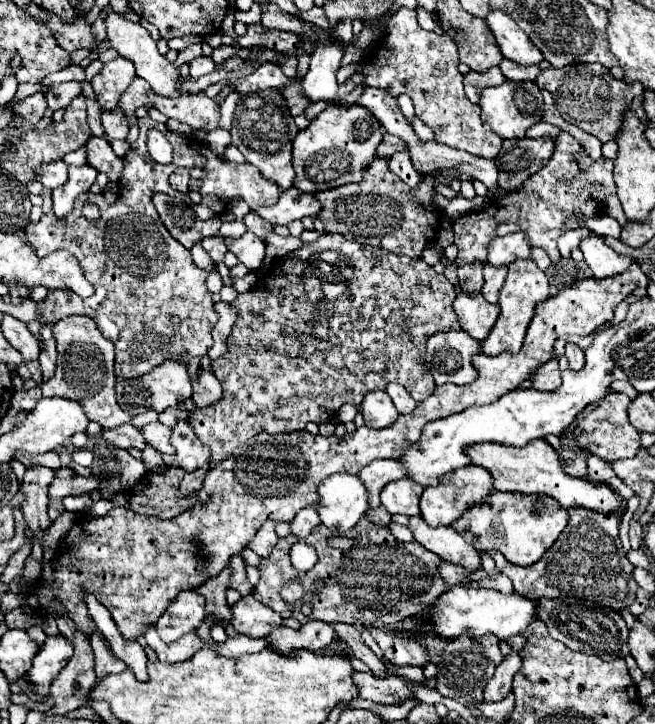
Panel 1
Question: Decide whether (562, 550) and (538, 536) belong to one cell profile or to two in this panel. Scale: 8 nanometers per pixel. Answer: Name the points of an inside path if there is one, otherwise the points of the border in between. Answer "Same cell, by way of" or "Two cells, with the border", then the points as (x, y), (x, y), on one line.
Two cells, with the border (507, 560), (512, 562), (512, 564), (523, 567), (531, 566), (538, 562), (554, 545), (554, 542), (558, 541), (560, 534), (568, 525), (568, 511)

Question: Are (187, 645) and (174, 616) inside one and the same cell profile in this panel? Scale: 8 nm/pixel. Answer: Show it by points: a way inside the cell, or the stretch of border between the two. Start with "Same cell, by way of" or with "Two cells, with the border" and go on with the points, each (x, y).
Two cells, with the border (155, 624), (161, 639), (167, 643), (175, 642), (186, 634), (196, 633)

